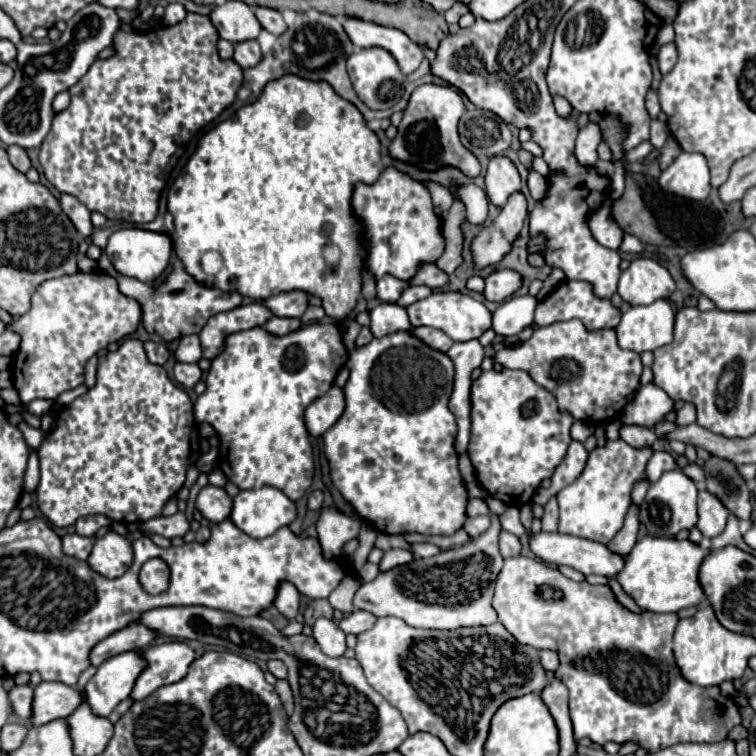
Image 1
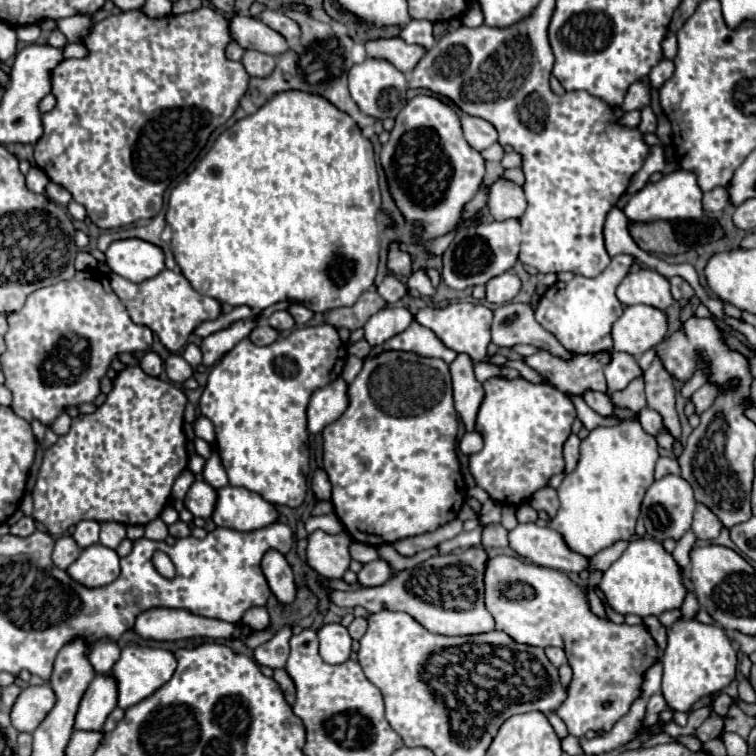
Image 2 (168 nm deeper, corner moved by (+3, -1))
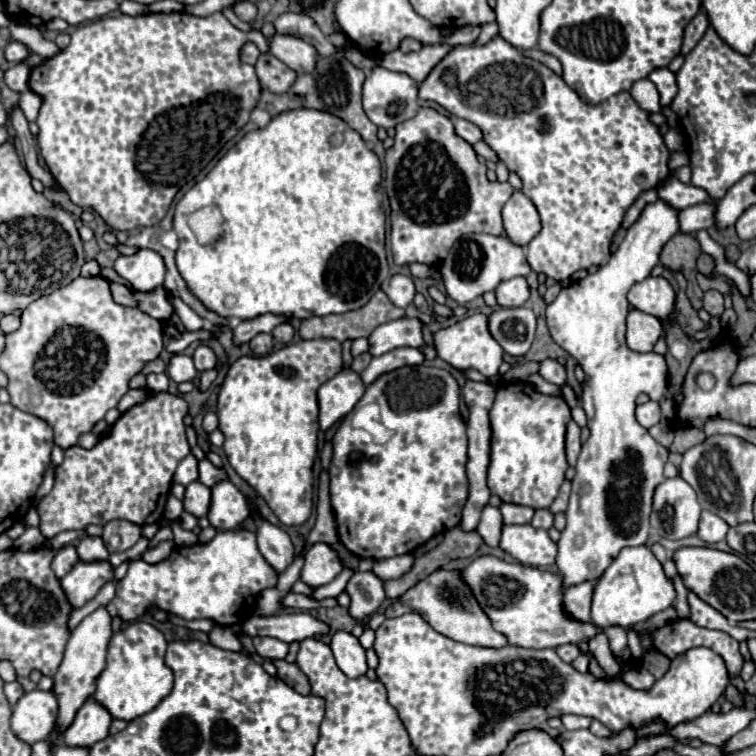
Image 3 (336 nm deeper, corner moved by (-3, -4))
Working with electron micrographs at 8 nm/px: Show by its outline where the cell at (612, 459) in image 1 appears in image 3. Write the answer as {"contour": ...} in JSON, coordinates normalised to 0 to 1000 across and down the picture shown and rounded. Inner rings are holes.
{"contour":[[[876,265],[857,270],[844,294],[831,302],[823,323],[817,325],[817,331],[810,336],[810,341],[804,344],[802,352],[796,352],[788,362],[778,362],[772,370],[759,373],[751,381],[743,381],[743,386],[738,389],[738,394],[722,407],[722,429],[728,437],[728,444],[733,447],[735,455],[741,455],[751,468],[757,468],[765,481],[772,489],[772,513],[770,513],[770,540],[778,550],[778,566],[780,566],[780,579],[778,585],[770,590],[770,598],[765,603],[762,611],[762,630],[757,635],[757,653],[754,653],[754,667],[749,675],[749,698],[743,704],[743,712],[738,717],[738,735],[735,735],[735,749],[738,757],[743,762],[743,780],[751,780],[754,775],[770,772],[775,767],[788,767],[796,762],[796,757],[804,751],[804,746],[817,735],[817,730],[828,722],[847,722],[854,720],[857,714],[857,701],[860,701],[860,690],[857,683],[862,677],[862,656],[868,643],[878,635],[876,619],[884,608],[884,593],[878,593],[876,587],[870,587],[857,571],[854,566],[849,566],[839,550],[839,529],[844,521],[854,520],[864,530],[873,530],[884,516],[884,487],[881,487],[881,474],[876,468],[844,468],[839,463],[833,463],[825,452],[825,421],[833,410],[833,402],[828,397],[828,389],[833,384],[833,378],[844,370],[852,370],[860,365],[862,354],[870,349],[870,339],[876,333],[876,325],[897,307],[897,280],[889,278],[884,270],[878,270]],[[831,598],[844,598],[847,611],[844,611],[844,624],[849,630],[847,638],[847,656],[849,656],[849,669],[847,669],[847,683],[852,690],[841,690],[836,693],[833,701],[823,701],[817,696],[812,696],[812,688],[804,680],[804,661],[802,661],[802,651],[804,643],[812,635],[812,614],[817,614],[820,608],[825,608],[825,603]],[[770,706],[772,709],[772,720],[767,725],[759,722],[759,712]]]}

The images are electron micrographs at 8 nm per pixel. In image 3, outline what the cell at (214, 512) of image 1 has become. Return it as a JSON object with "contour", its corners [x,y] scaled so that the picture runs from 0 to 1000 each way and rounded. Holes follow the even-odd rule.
{"contour":[[[251,638],[246,643],[246,653],[243,653],[243,675],[257,680],[259,685],[272,683],[275,680],[275,646],[267,638]]]}

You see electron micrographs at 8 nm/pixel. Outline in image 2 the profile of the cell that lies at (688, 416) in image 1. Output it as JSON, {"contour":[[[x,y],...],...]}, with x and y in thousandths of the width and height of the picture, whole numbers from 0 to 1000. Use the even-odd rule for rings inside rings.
{"contour":[[[929,509],[918,522],[915,522],[915,533],[921,541],[921,549],[929,549],[942,533],[944,525],[950,522],[950,515],[944,515],[944,509]]]}

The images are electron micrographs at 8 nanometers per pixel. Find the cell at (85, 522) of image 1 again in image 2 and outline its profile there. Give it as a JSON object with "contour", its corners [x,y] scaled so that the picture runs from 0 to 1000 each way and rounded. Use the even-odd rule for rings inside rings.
{"contour":[[[106,689],[101,694],[101,702],[98,702],[95,710],[111,726],[111,724],[119,724],[119,721],[130,718],[130,705],[132,705],[132,692],[130,689]]]}

